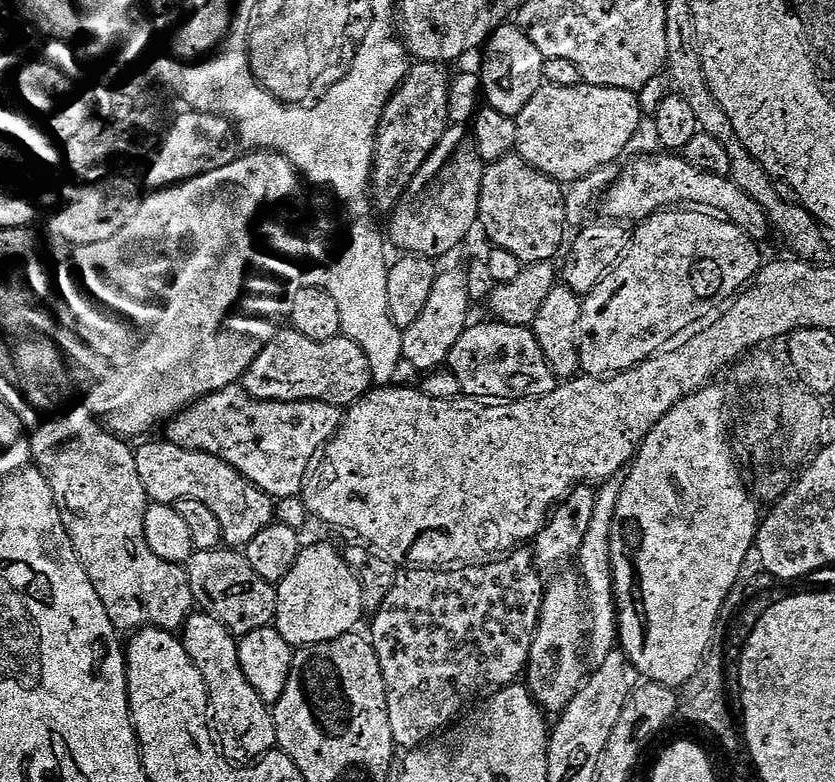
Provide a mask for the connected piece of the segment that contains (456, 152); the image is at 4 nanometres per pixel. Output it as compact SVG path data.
M449 127L441 142L433 150L428 161L418 170L418 174L404 191L400 203L396 205L394 219L396 232L405 244L407 251L412 254L443 254L449 252L459 240L473 231L480 214L480 183L484 177L485 165L480 159L480 151L476 148L476 141L471 135L463 136L461 129Z

